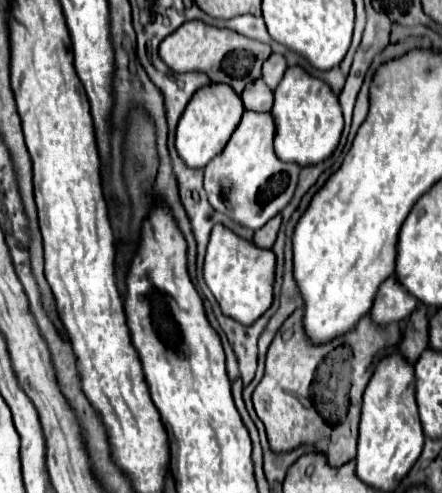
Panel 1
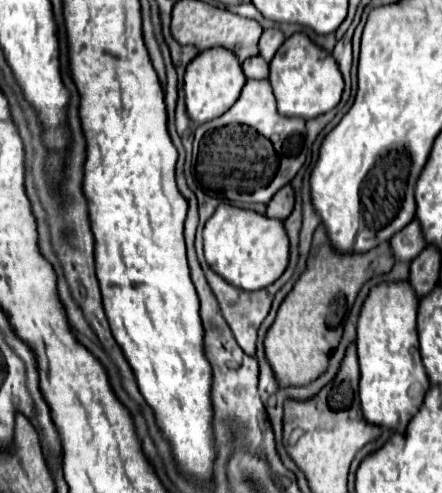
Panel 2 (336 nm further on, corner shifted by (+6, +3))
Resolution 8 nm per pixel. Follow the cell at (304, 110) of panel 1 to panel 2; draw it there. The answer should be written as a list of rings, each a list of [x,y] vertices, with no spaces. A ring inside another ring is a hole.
[[[296,32],[284,40],[270,62],[270,84],[278,102],[278,112],[284,116],[316,118],[332,110],[342,96],[344,80],[330,52],[316,46],[304,32]]]

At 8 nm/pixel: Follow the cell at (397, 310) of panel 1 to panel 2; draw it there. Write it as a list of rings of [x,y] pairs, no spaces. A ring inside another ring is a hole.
[[[414,218],[400,232],[396,232],[390,238],[390,246],[392,246],[396,260],[408,260],[408,262],[414,260],[426,246],[426,240],[424,240],[422,228],[420,228],[420,220]]]

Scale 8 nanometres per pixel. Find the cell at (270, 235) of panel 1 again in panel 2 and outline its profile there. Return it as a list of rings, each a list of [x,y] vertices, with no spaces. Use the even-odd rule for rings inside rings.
[[[286,184],[284,188],[280,188],[280,192],[276,192],[276,196],[272,196],[272,200],[268,202],[266,208],[266,216],[278,218],[278,220],[286,220],[288,214],[294,208],[294,190],[290,184]]]

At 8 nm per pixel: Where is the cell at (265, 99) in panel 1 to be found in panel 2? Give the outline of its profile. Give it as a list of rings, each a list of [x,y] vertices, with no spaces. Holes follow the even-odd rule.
[[[252,56],[252,58],[244,60],[242,68],[244,68],[246,78],[256,78],[256,80],[268,78],[268,62],[262,56]]]

